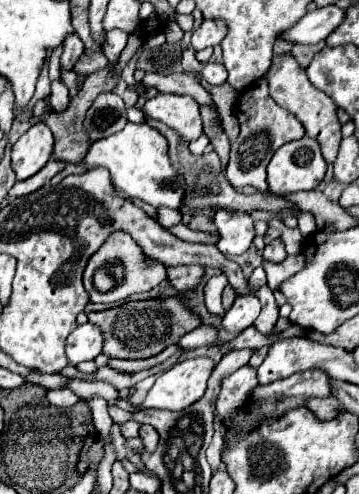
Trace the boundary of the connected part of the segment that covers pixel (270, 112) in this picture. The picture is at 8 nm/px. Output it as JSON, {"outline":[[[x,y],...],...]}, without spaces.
{"outline":[[[262,76],[256,80],[252,86],[242,90],[238,96],[238,102],[234,104],[234,114],[240,124],[240,134],[238,138],[230,144],[230,160],[226,166],[226,178],[234,188],[242,186],[254,186],[260,192],[268,188],[266,184],[266,166],[272,158],[272,154],[286,142],[298,140],[304,136],[304,126],[302,122],[290,114],[286,108],[278,106],[270,94],[268,94],[268,82]]]}

